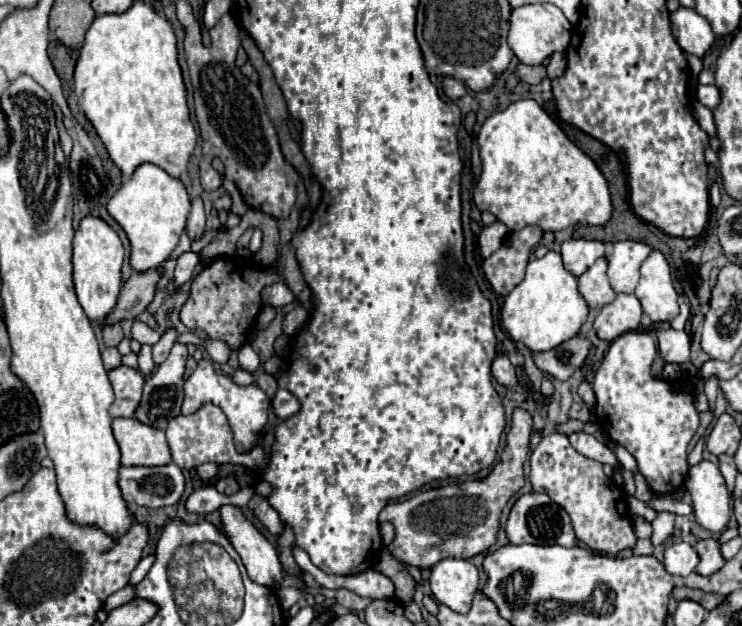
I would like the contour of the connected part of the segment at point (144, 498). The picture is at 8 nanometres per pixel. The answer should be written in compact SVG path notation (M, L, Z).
M174 462L164 466L120 466L118 486L128 504L162 508L180 500L184 474Z

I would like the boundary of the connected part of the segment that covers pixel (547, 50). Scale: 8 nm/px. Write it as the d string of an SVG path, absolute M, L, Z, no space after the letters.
M526 4L512 10L508 46L524 64L542 64L554 52L564 52L572 38L572 24L554 4Z

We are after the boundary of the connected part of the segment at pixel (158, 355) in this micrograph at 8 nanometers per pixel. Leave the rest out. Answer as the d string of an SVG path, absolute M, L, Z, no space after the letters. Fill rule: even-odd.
M168 330L168 332L164 332L164 334L162 334L160 342L158 342L158 344L154 344L152 354L154 354L154 362L156 362L156 366L158 366L158 364L162 364L162 362L168 358L168 354L170 354L170 350L172 350L174 342L176 342L176 336L178 336L178 334L176 334L174 330Z

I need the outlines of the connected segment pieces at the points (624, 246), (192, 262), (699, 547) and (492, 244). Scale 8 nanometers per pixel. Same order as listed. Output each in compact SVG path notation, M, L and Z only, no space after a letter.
M620 240L612 244L608 254L608 278L616 292L634 292L640 278L638 268L650 252L652 248L638 240Z
M184 252L178 262L176 262L176 270L174 270L174 280L176 280L176 286L182 286L184 282L188 282L194 274L196 274L196 268L200 264L200 254L198 252Z
M704 538L698 540L694 544L698 556L700 556L700 564L696 566L696 572L702 576L710 576L712 572L720 570L724 566L724 558L720 554L720 544L716 538Z
M494 222L494 224L486 226L478 236L480 256L488 258L492 252L496 252L502 246L502 240L506 234L508 234L508 228L502 222Z

